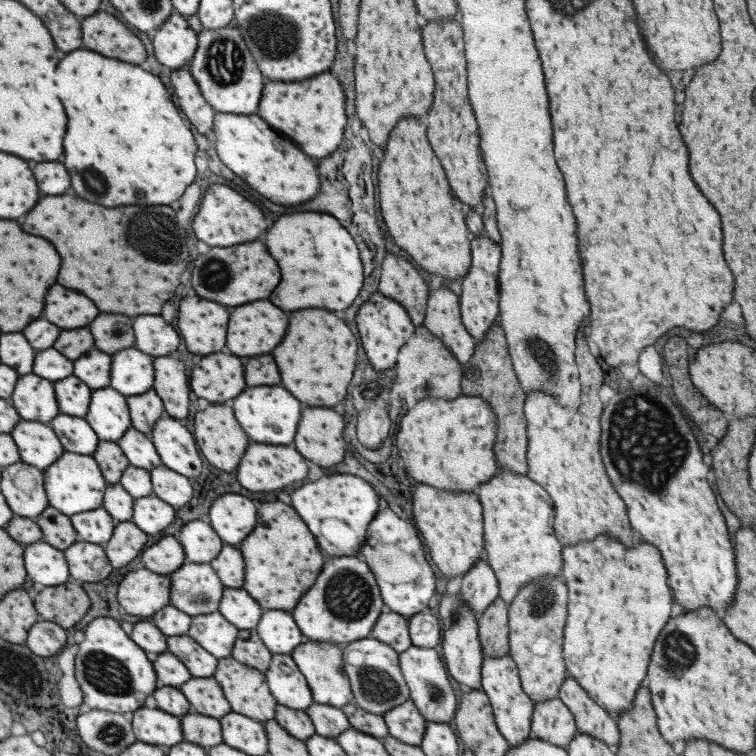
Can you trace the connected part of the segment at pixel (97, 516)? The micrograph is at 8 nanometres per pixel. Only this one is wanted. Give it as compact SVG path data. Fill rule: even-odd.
M102 506L68 517L77 539L94 545L103 546L110 539L115 526L114 520Z

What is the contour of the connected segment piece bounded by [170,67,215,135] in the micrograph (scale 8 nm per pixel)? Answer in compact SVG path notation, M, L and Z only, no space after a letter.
M186 67L170 72L173 96L177 98L177 108L181 108L181 114L189 120L193 130L199 134L207 134L212 129L214 117L213 108L205 103L195 80Z

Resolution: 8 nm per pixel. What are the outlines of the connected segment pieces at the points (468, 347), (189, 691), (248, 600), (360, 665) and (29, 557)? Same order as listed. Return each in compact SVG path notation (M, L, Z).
M444 285L429 290L422 325L451 351L459 363L467 362L473 355L477 341L461 322L458 297Z
M191 678L180 686L181 694L187 698L187 702L197 714L219 718L229 713L230 706L227 706L227 700L223 698L213 678Z
M224 588L218 613L237 630L254 629L263 609L243 590Z
M373 638L354 640L343 648L341 658L344 674L348 678L351 689L349 703L367 712L382 715L409 698L408 686L399 668L398 653L388 644Z
M41 540L23 548L23 564L27 576L41 586L63 584L69 576L63 551L59 552Z

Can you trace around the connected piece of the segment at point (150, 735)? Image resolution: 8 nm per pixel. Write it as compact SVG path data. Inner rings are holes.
M138 708L137 712L133 711L131 726L137 741L145 744L173 746L183 740L179 720L157 708Z

